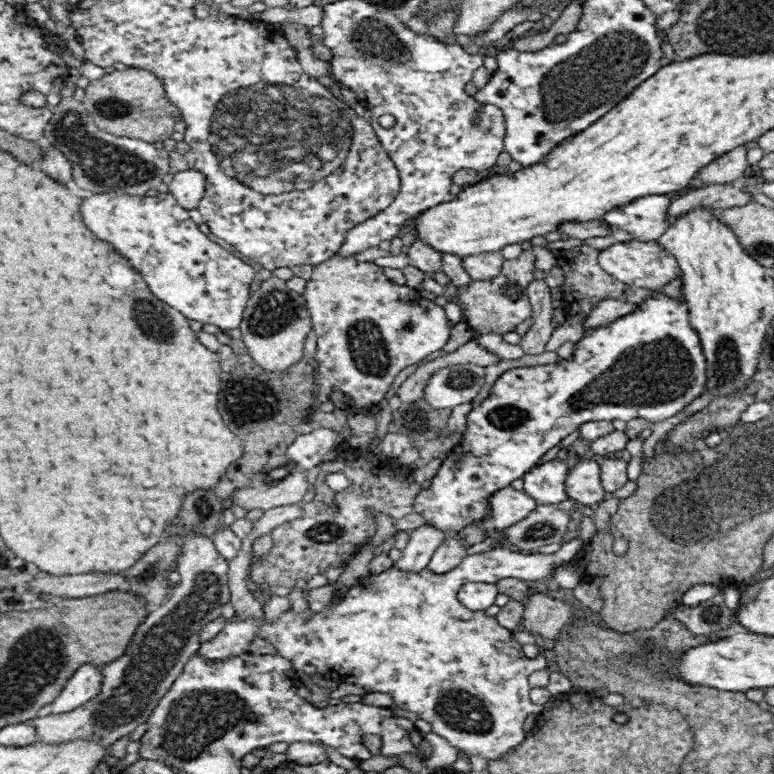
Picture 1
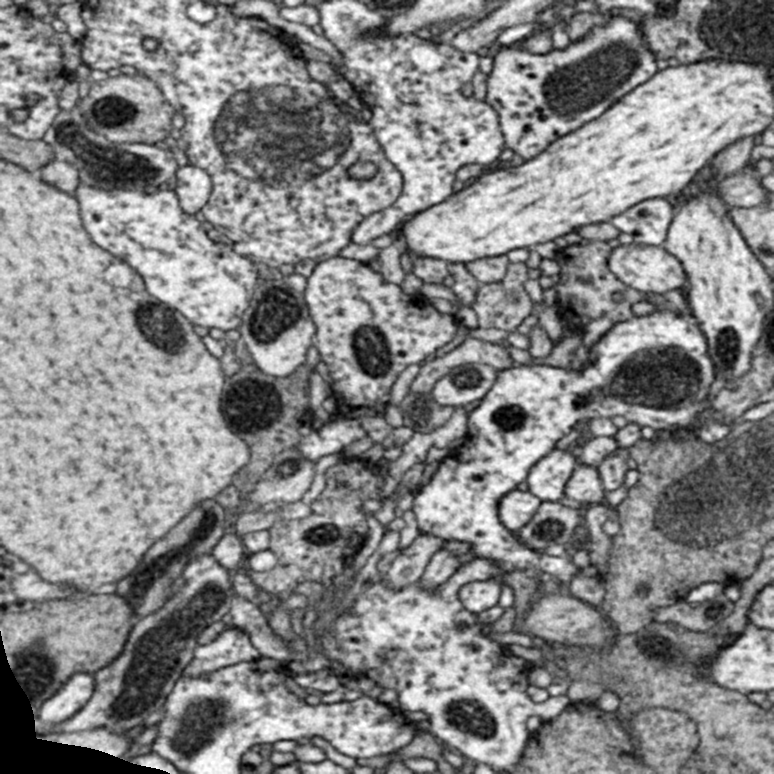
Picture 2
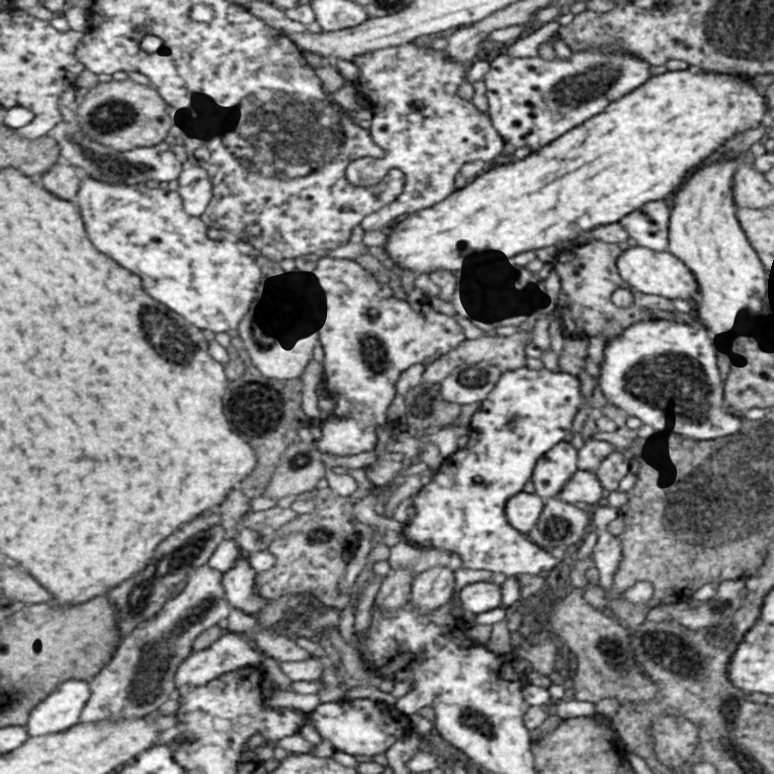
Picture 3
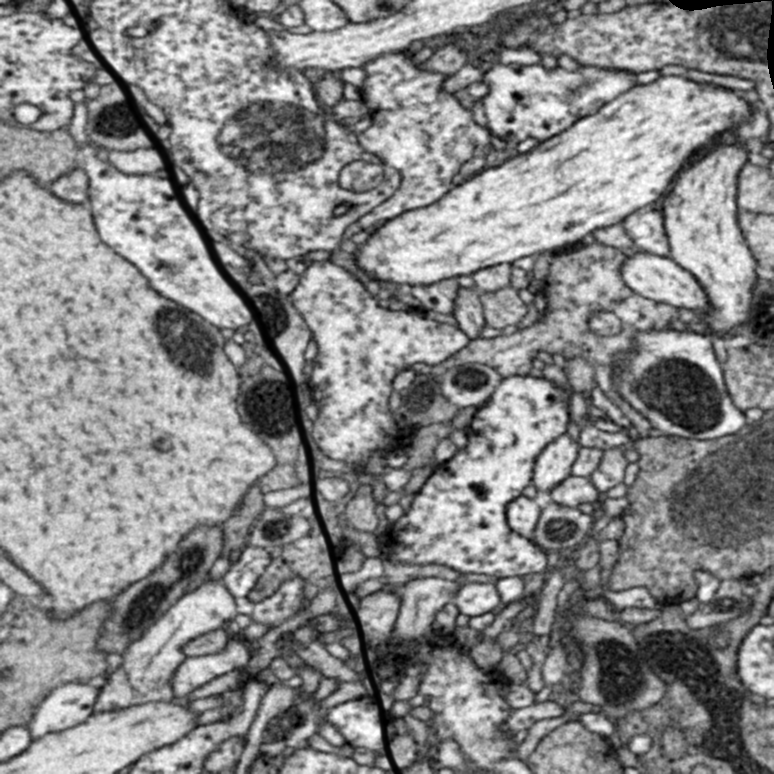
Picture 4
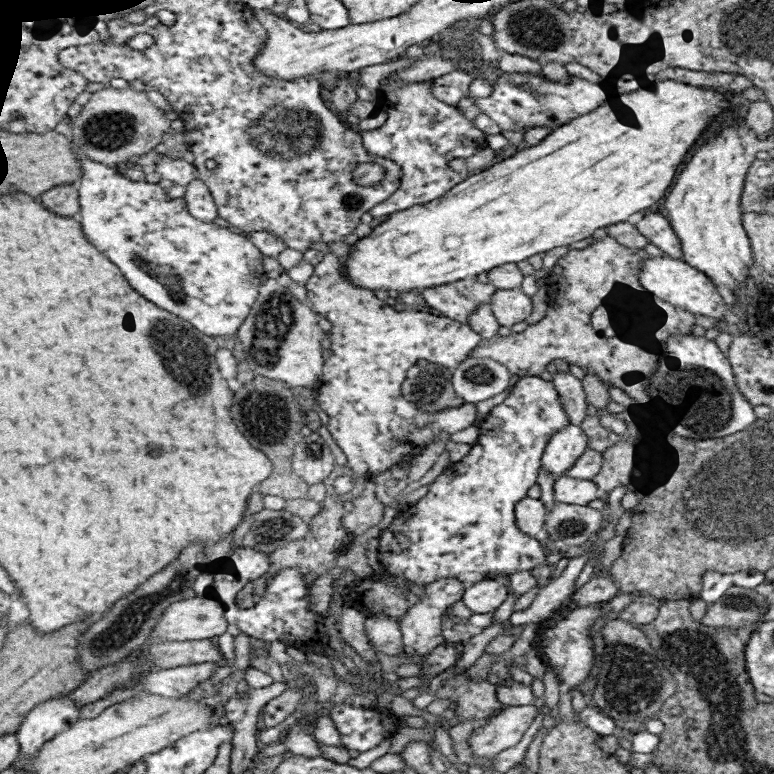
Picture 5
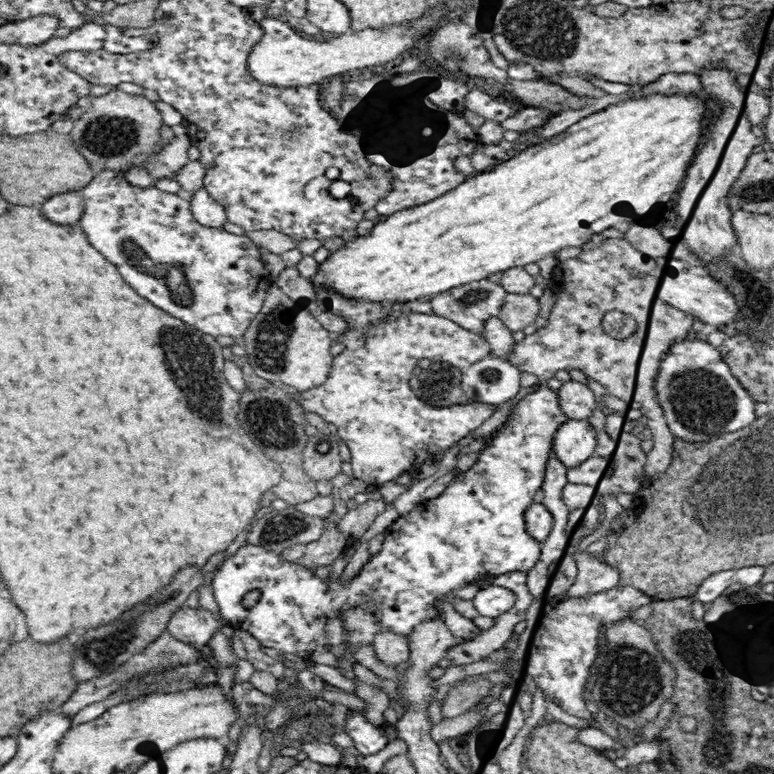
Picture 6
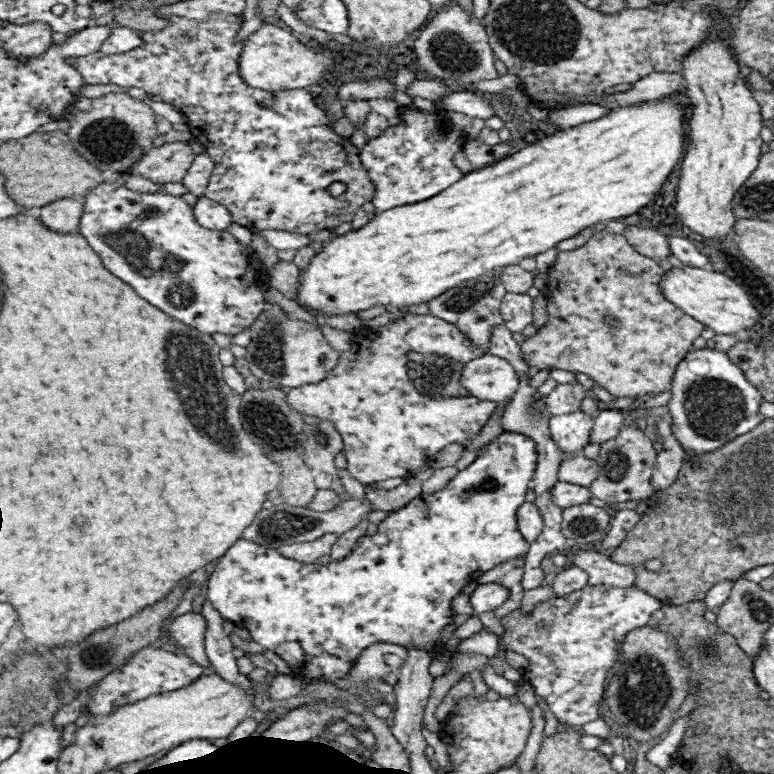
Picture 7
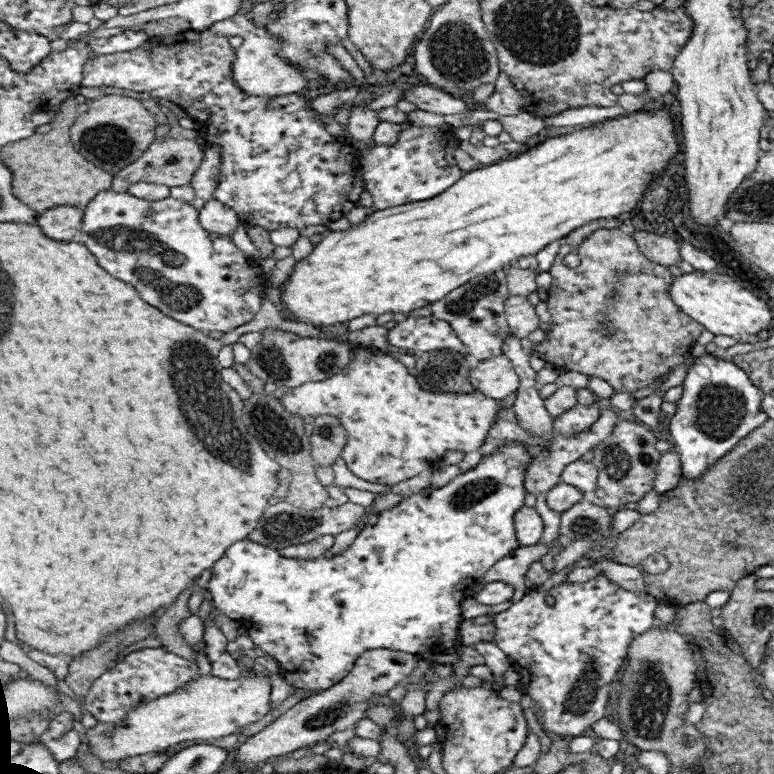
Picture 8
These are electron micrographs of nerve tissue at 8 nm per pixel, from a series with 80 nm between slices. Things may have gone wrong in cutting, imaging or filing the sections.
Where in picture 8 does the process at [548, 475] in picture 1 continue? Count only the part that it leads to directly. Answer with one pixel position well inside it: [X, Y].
[581, 417]

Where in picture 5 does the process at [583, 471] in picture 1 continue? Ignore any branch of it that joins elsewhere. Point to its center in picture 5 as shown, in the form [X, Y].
[572, 491]

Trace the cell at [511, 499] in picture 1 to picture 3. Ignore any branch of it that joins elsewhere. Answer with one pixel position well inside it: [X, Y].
[525, 512]

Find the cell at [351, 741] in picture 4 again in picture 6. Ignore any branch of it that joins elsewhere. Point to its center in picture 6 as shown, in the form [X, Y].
[368, 739]

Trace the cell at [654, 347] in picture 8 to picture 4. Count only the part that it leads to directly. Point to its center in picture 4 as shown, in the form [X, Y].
[588, 281]

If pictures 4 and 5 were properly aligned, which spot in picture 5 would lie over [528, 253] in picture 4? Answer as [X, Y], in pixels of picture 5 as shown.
[534, 251]

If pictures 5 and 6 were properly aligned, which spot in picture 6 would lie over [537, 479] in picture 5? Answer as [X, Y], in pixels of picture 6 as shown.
[544, 482]

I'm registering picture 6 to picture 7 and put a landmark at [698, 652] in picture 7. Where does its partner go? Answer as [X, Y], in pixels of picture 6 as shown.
[692, 649]

